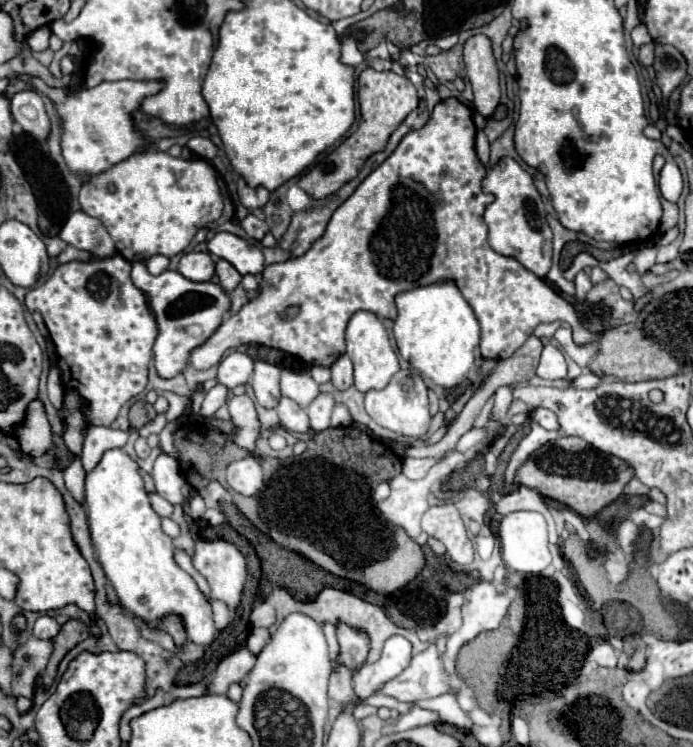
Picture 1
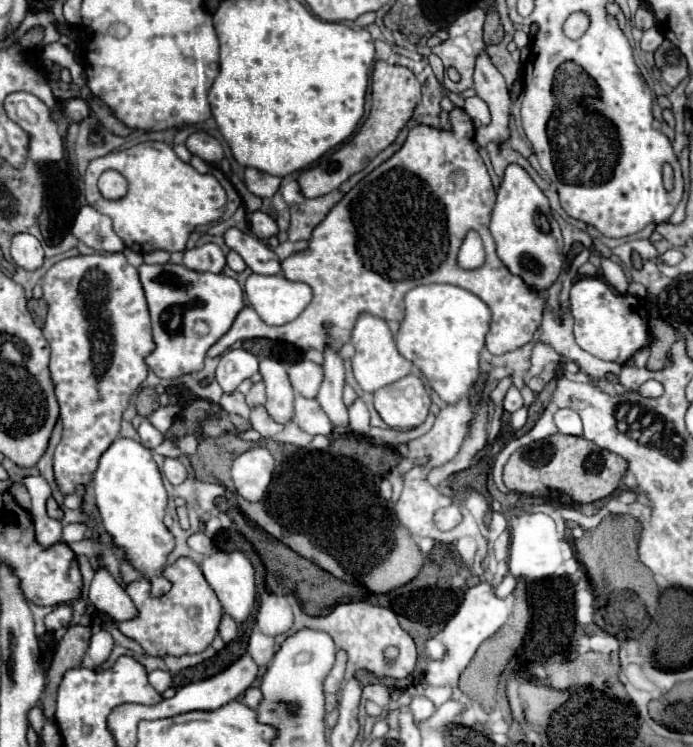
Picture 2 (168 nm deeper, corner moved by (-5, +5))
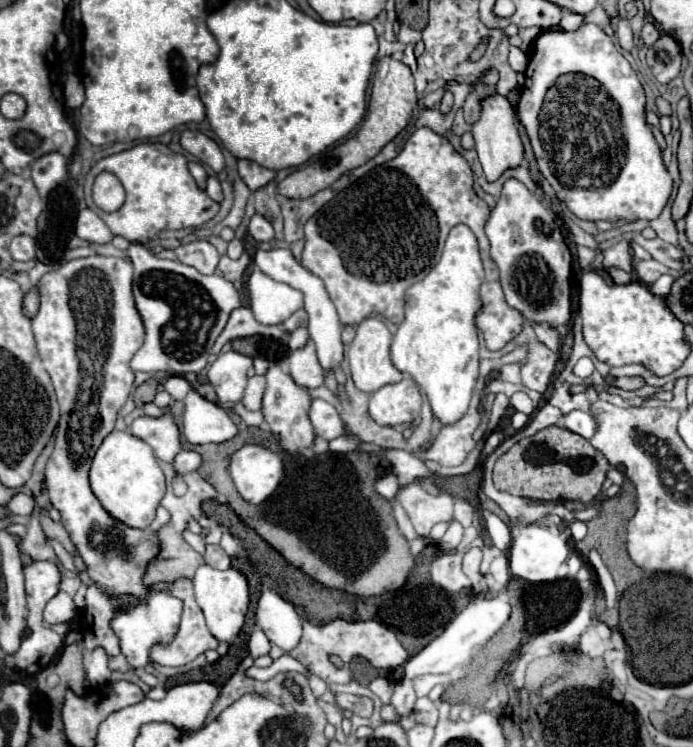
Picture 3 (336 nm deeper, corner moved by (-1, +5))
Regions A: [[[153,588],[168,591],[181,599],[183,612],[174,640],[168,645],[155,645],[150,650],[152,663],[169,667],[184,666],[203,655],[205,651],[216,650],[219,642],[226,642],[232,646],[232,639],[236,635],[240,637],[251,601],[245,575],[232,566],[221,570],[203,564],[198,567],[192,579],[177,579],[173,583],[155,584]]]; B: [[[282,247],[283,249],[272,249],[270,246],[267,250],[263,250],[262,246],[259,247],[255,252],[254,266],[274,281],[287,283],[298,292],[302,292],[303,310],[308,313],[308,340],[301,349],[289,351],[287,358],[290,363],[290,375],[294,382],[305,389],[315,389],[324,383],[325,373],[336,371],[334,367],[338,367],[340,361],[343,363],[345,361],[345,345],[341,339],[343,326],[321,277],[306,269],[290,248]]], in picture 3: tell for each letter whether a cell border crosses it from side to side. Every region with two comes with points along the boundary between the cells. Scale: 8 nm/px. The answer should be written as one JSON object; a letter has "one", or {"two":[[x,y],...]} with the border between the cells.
{"A":{"two":[[191,579],[194,597],[202,611],[207,629],[219,641]]},"B":{"two":[[308,338],[314,343],[319,364],[325,372]]}}

